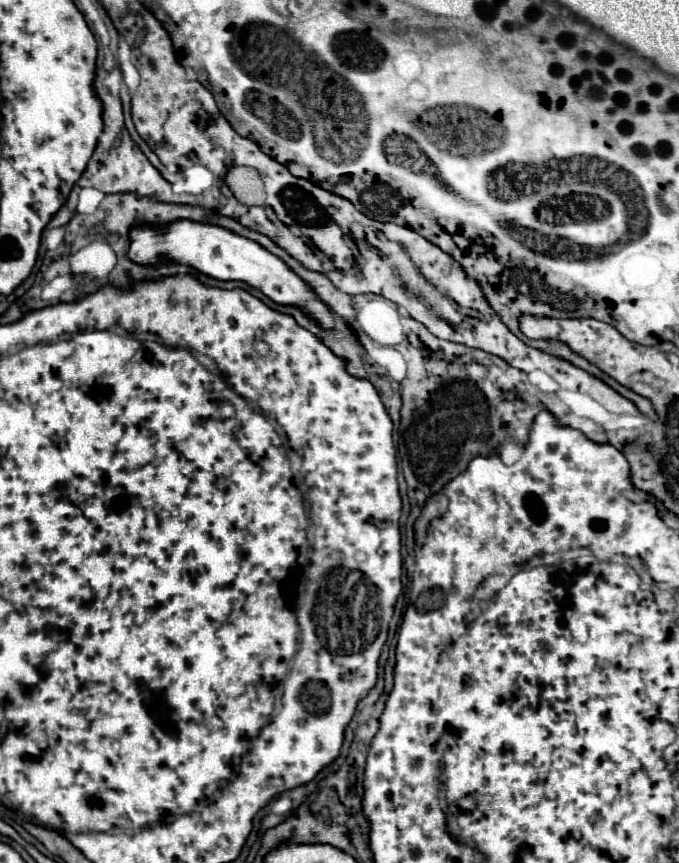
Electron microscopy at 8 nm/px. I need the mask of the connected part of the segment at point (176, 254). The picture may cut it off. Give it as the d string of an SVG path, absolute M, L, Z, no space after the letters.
M176 221L170 223L166 229L154 229L154 227L132 227L130 235L130 251L128 257L136 263L152 263L158 265L160 255L192 265L204 275L210 275L220 281L244 281L262 293L266 293L272 301L282 305L298 305L302 307L312 319L316 319L322 327L334 327L334 317L330 307L324 307L324 303L314 295L314 291L276 255L260 247L256 241L244 239L228 229L208 225L208 223L192 223L192 221Z

